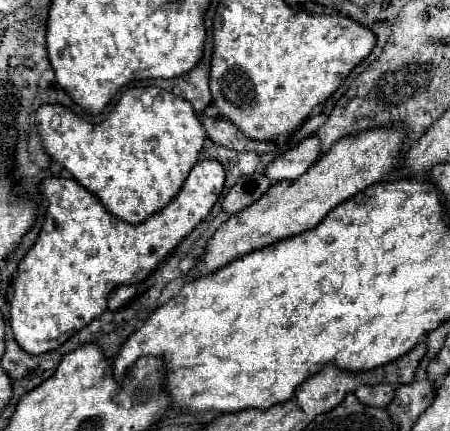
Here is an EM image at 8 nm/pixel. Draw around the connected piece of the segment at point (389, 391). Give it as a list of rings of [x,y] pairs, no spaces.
[[[378,384],[378,386],[360,386],[356,392],[356,398],[364,406],[376,406],[386,408],[394,398],[394,388],[390,384]]]

